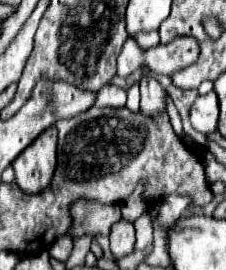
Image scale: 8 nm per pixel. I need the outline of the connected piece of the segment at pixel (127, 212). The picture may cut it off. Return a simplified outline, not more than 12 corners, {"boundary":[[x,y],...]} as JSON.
{"boundary":[[142,191],[122,203],[122,219],[136,221],[146,211]]}

